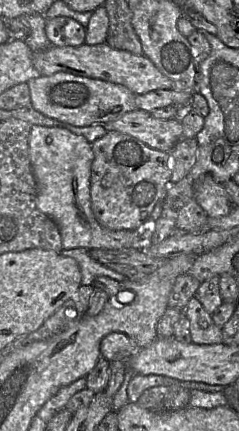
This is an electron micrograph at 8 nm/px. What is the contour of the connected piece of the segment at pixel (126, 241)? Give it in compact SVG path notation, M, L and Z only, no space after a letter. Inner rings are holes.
M33 125L29 135L29 158L37 184L37 208L52 218L59 227L64 249L84 248L111 249L134 247L145 249L148 246L147 232L137 230L110 230L103 227L96 219L91 206L91 166L94 160L92 145L81 135L66 128Z

